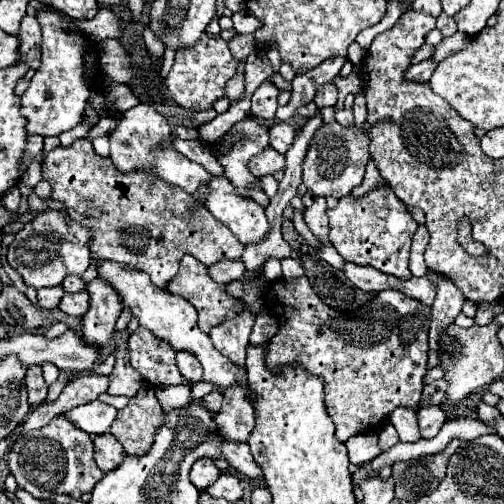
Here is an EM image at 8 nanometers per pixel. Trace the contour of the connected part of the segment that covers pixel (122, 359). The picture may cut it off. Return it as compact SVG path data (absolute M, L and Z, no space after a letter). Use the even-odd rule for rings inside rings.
M121 329L115 331L113 337L113 349L115 351L115 367L113 373L109 375L109 395L125 395L125 397L133 397L137 393L137 389L141 387L141 377L139 373L131 367L129 357L127 357L127 339L129 339L129 329Z

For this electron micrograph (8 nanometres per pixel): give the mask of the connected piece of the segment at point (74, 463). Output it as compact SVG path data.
M63 415L55 417L43 429L31 431L25 439L21 439L21 443L11 443L7 467L17 485L35 499L49 499L51 495L69 495L79 499L83 493L95 489L99 477L103 477L103 471L99 471L93 461L91 437L77 429Z

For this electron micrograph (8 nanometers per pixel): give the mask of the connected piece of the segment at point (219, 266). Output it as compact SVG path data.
M241 259L235 261L221 261L211 267L207 267L207 275L215 279L215 283L229 283L233 279L245 277L245 265Z

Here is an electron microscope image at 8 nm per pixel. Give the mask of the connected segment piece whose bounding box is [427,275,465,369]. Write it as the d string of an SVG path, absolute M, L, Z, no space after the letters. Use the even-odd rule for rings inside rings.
M429 275L429 279L437 285L437 297L431 309L431 327L429 327L429 359L427 359L427 369L433 369L439 365L439 349L437 349L437 339L447 325L455 321L455 317L461 313L461 307L465 303L463 293L447 281L445 277Z

